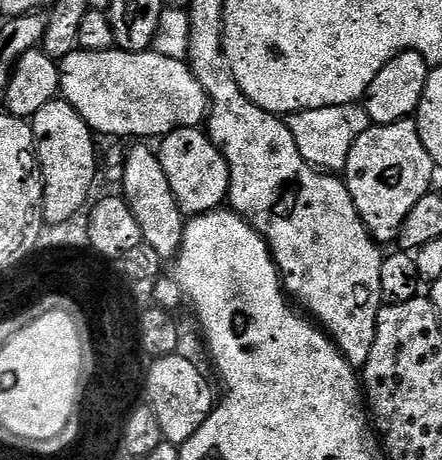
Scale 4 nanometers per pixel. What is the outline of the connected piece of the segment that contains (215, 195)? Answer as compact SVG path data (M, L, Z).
M182 126L172 134L164 134L158 143L157 153L161 168L165 168L165 180L169 180L169 188L183 215L207 214L227 202L229 164L223 152L212 144L202 129Z

